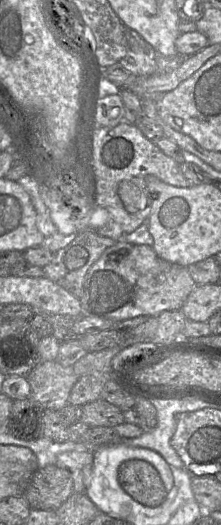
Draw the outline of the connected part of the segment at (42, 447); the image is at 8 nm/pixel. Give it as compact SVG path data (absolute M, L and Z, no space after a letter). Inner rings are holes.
M41 437L35 440L18 440L17 445L29 448L37 458L38 468L50 464L56 464L57 457L63 452L70 451L94 451L98 447L86 447L83 443L72 441L54 442L48 438Z

